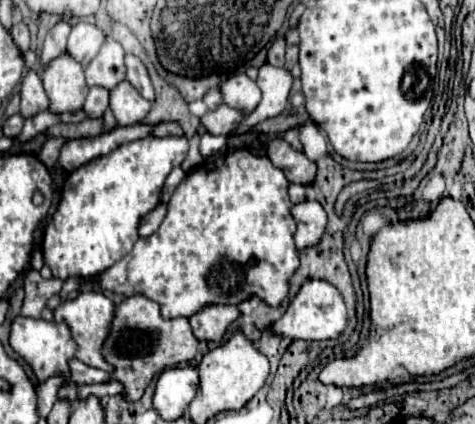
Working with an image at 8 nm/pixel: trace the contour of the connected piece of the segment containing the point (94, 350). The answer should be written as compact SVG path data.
M83 290L83 292L79 292L77 298L63 300L53 310L53 320L67 324L69 330L71 330L71 338L77 342L75 358L79 358L81 362L85 362L85 364L89 364L93 368L101 368L105 372L113 370L113 368L109 368L109 364L101 356L101 344L105 340L105 332L109 332L109 320L113 318L113 308L115 308L113 302L103 292Z

